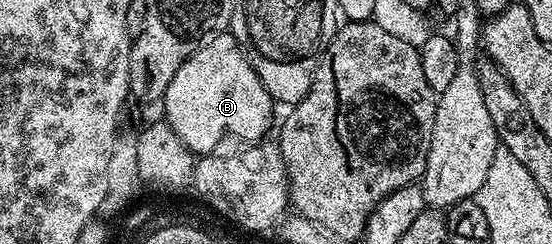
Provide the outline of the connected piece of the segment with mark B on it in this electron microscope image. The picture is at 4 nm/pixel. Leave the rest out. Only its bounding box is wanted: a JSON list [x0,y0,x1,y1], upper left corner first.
[163,31,275,155]

